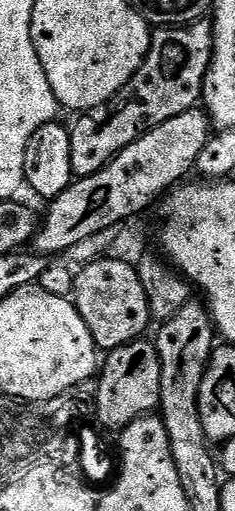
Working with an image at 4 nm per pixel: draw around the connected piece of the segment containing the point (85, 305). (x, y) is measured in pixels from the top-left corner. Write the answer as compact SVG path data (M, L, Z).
M105 256L94 262L81 265L76 270L76 289L74 291L76 311L86 320L92 339L101 351L111 352L122 348L136 339L145 337L149 332L148 322L153 321L150 304L146 300L146 288L142 288L139 269L131 261L115 256Z

